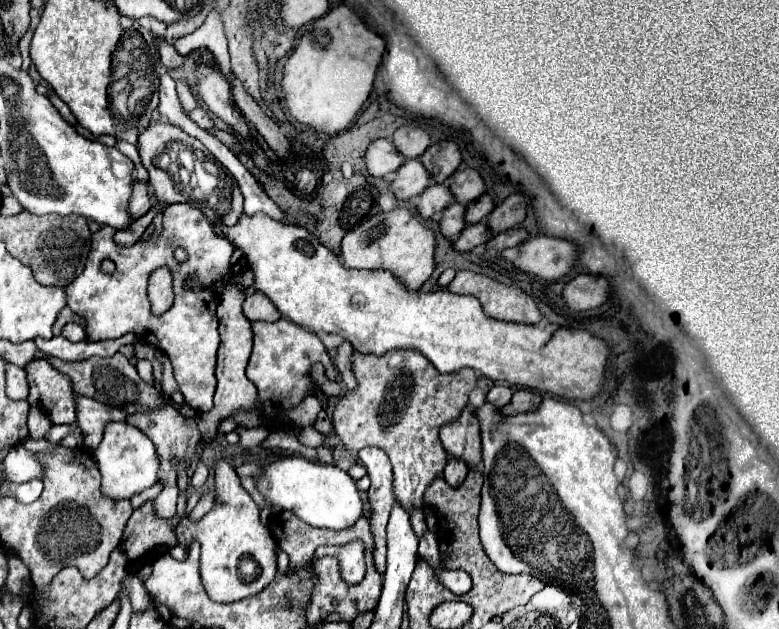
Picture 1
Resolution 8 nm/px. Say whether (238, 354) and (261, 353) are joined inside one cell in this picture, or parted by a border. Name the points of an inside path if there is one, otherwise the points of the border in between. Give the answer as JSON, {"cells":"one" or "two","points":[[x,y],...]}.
{"cells":"two","points":[[231,416],[236,410],[251,408],[257,404],[255,384],[248,380],[246,373],[253,348],[251,321]]}

